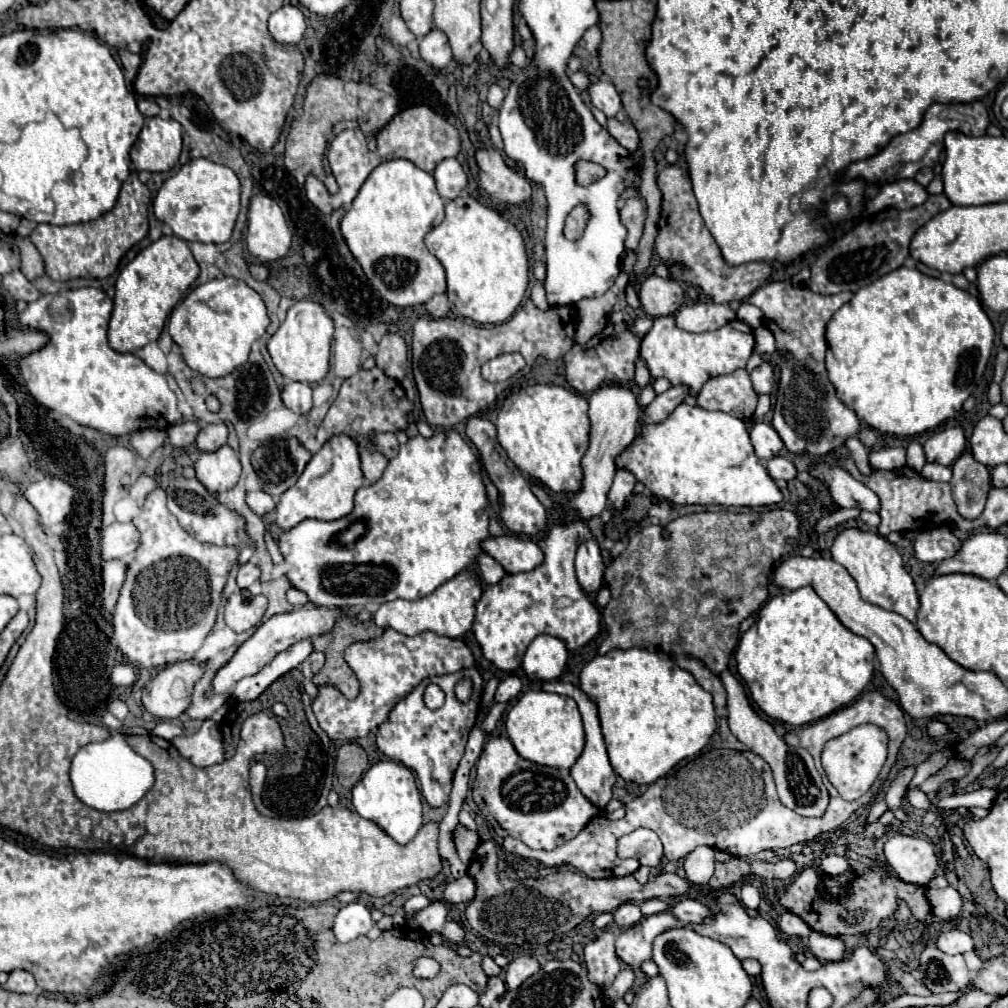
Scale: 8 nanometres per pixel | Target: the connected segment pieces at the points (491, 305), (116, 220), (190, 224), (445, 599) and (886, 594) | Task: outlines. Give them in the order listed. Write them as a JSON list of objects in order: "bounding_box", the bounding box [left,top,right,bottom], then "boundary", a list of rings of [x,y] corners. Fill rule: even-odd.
[{"bounding_box":[425,195,529,323],"boundary":[[[471,195],[457,197],[445,205],[445,219],[425,237],[427,249],[441,261],[447,273],[447,297],[451,301],[451,311],[457,317],[471,319],[475,323],[503,323],[519,307],[527,285],[529,285],[529,259],[525,253],[525,241],[521,231],[505,219],[497,209],[483,205]]]},{"bounding_box":[29,171,151,281],"boundary":[[[137,171],[129,175],[123,183],[117,205],[99,219],[79,225],[49,225],[39,223],[33,233],[29,235],[31,243],[39,249],[41,257],[45,259],[45,271],[51,279],[67,281],[75,277],[85,279],[103,279],[115,273],[121,257],[139,243],[149,230],[148,213],[151,203],[151,193],[137,177]]]},{"bounding_box":[153,159,239,243],"boundary":[[[191,159],[161,185],[153,199],[153,213],[183,241],[225,243],[229,241],[239,215],[239,189],[239,179],[229,167],[209,159]]]},{"bounding_box":[373,571,483,637],"boundary":[[[463,571],[463,573],[455,575],[453,579],[445,581],[441,587],[437,587],[427,597],[421,597],[417,601],[395,599],[395,601],[383,603],[377,609],[377,613],[373,615],[373,621],[383,629],[391,627],[403,635],[417,635],[423,631],[433,631],[443,637],[461,637],[473,625],[475,605],[481,599],[481,593],[483,593],[483,587],[481,587],[479,577],[471,571]]]},{"bounding_box":[831,529,919,625],"boundary":[[[845,529],[835,537],[831,555],[837,563],[841,563],[851,573],[851,577],[857,581],[861,597],[867,603],[879,605],[887,611],[895,611],[915,625],[917,613],[919,613],[919,593],[915,589],[911,575],[905,571],[901,555],[897,553],[893,543],[889,543],[885,537],[877,533]]]}]

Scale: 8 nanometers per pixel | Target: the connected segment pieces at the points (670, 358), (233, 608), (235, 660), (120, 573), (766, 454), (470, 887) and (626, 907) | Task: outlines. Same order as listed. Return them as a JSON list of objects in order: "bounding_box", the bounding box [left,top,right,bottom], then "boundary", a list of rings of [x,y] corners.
[{"bounding_box":[641,315,755,395],"boundary":[[[675,315],[655,317],[651,331],[641,341],[641,359],[645,359],[651,377],[667,377],[671,385],[689,385],[691,395],[697,395],[701,385],[709,377],[717,377],[721,373],[731,373],[733,369],[741,369],[747,365],[755,347],[753,329],[743,321],[735,319],[715,331],[691,333],[683,331],[675,325]]]},{"bounding_box":[225,591,267,633],"boundary":[[[247,591],[233,593],[225,603],[225,625],[235,633],[247,631],[261,623],[267,611],[265,595],[251,595]]]},{"bounding_box":[207,603,341,695],"boundary":[[[307,603],[301,611],[291,611],[291,613],[283,613],[283,615],[275,615],[269,621],[261,623],[257,627],[257,631],[235,651],[235,655],[229,659],[229,663],[225,663],[213,677],[211,681],[211,691],[207,695],[221,695],[221,693],[231,693],[233,687],[237,685],[237,681],[241,681],[243,677],[255,675],[259,673],[267,663],[271,663],[277,653],[289,649],[291,645],[295,645],[301,639],[313,639],[321,633],[325,633],[325,629],[331,629],[335,625],[335,621],[341,617],[339,609],[329,609],[329,607],[315,607],[311,603]]]},{"bounding_box":[103,559,127,611],"boundary":[[[121,559],[103,561],[103,605],[107,611],[115,609],[119,591],[125,583],[125,573],[127,573],[125,561]]]},{"bounding_box":[749,421,783,459],"boundary":[[[757,421],[757,425],[751,429],[749,435],[751,435],[751,443],[755,447],[755,455],[759,459],[771,459],[783,449],[783,441],[777,435],[777,431],[763,421]]]},{"bounding_box":[445,875,475,903],"boundary":[[[469,875],[455,879],[445,885],[445,899],[447,903],[461,903],[461,901],[471,901],[475,895],[475,885]]]},{"bounding_box":[615,903,643,927],"boundary":[[[623,903],[615,911],[615,923],[619,927],[631,927],[637,921],[641,921],[641,917],[643,915],[641,915],[641,909],[639,909],[637,903]]]}]

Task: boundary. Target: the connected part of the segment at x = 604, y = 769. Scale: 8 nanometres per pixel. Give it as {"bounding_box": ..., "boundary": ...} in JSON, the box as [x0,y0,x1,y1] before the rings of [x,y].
{"bounding_box":[543,681,617,809],"boundary":[[[547,681],[543,683],[543,689],[545,691],[553,691],[553,693],[563,693],[571,699],[575,699],[577,707],[579,707],[579,713],[583,717],[583,729],[585,729],[585,749],[583,753],[579,755],[579,759],[575,761],[575,765],[571,767],[571,777],[575,779],[577,787],[581,789],[581,793],[599,809],[603,809],[609,801],[611,801],[611,793],[613,793],[613,785],[617,781],[617,775],[609,763],[609,757],[607,757],[607,749],[605,749],[605,743],[603,743],[603,735],[601,735],[601,727],[599,727],[599,717],[597,717],[597,705],[595,701],[583,693],[579,689],[579,685],[573,685],[573,683],[563,683],[563,681]]]}

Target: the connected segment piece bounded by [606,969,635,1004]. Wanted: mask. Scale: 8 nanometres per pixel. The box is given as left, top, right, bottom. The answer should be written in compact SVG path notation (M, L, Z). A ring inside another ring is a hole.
M631 969L622 970L606 990L610 1004L613 1004L618 998L623 998L627 990L634 984L634 981L635 974Z

